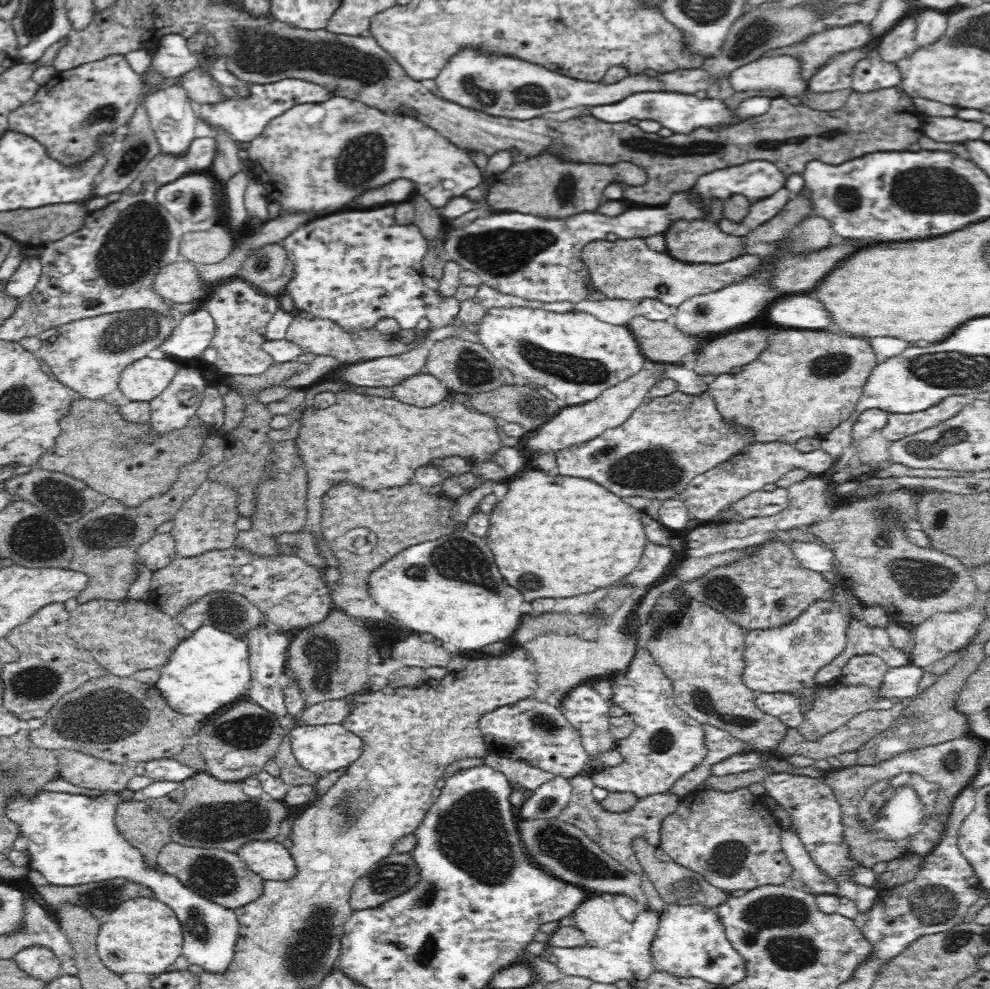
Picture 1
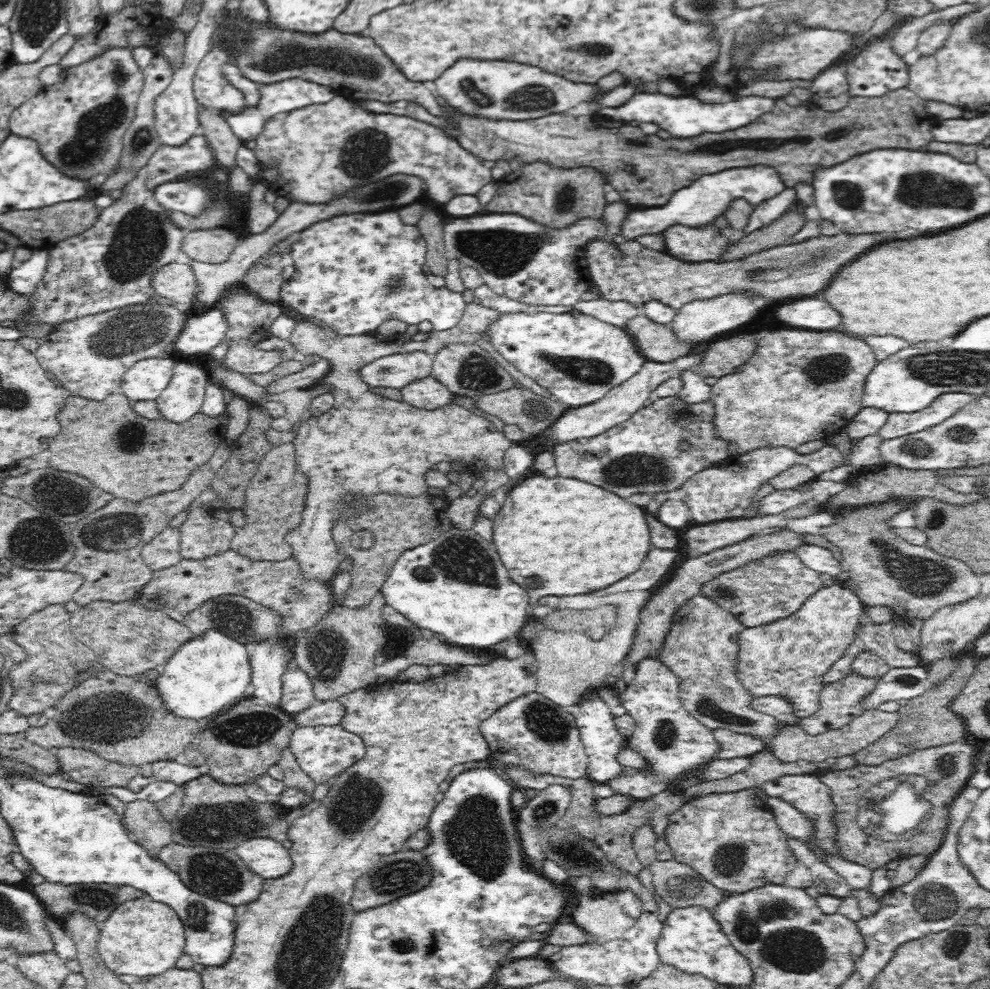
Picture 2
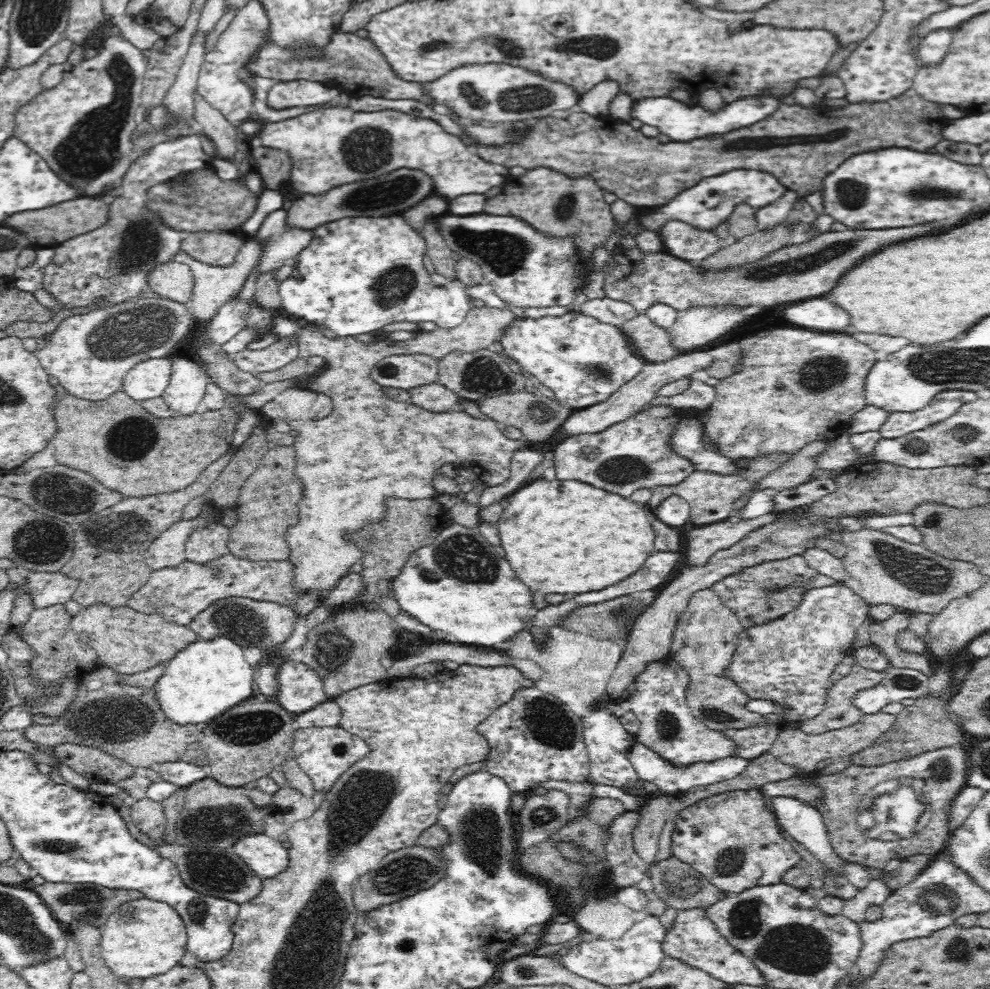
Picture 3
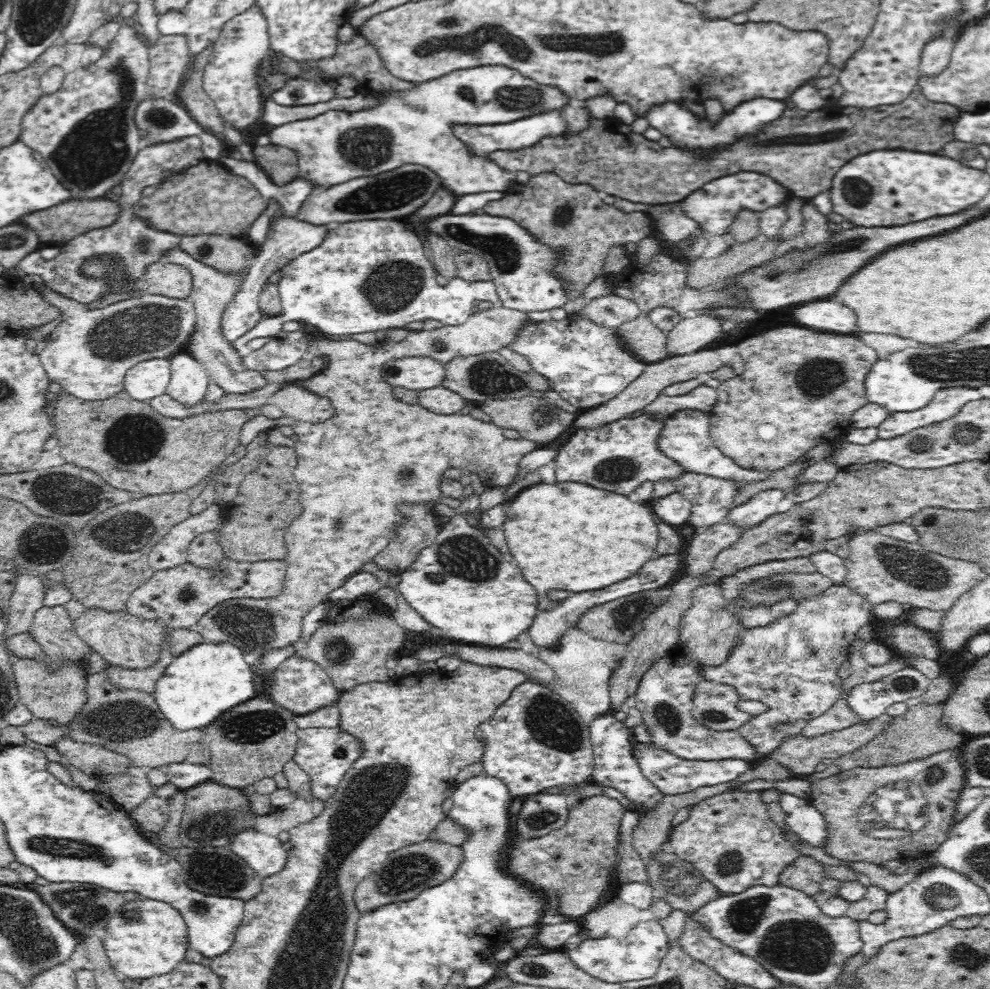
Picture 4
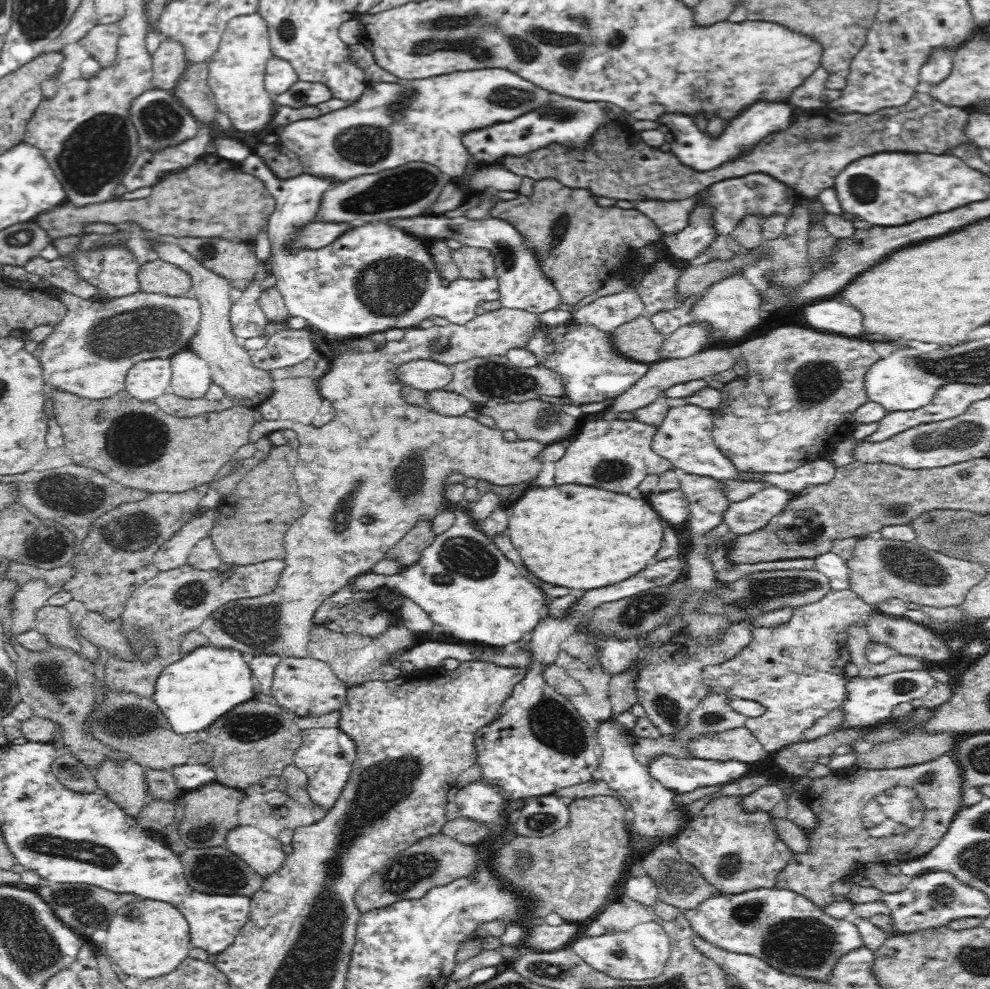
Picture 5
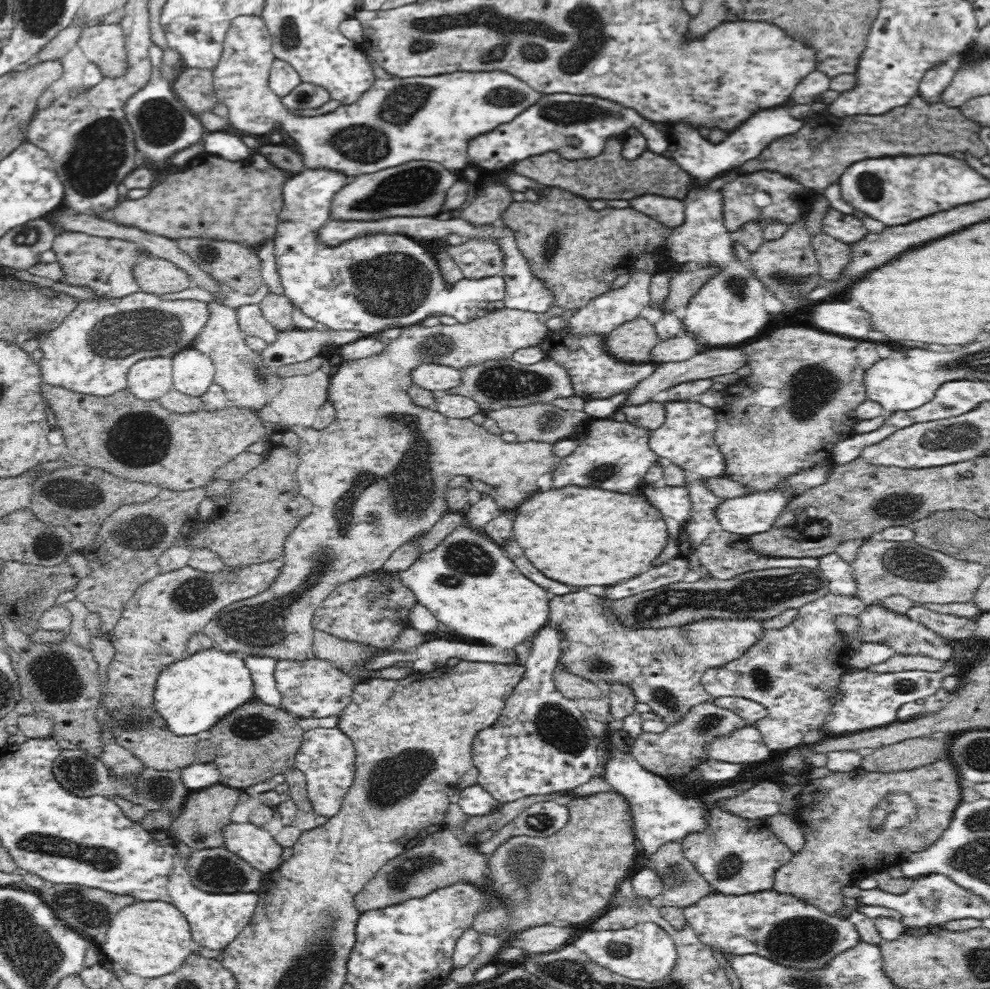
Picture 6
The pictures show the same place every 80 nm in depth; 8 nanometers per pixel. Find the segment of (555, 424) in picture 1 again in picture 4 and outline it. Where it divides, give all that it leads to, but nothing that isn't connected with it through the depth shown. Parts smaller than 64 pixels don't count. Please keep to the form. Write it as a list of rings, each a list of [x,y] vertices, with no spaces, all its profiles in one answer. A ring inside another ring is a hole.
[[[703,349],[686,356],[668,357],[656,363],[647,363],[643,373],[637,379],[634,379],[634,382],[631,382],[618,396],[598,405],[598,408],[588,409],[588,412],[583,410],[578,413],[574,426],[576,428],[598,429],[602,425],[608,425],[610,422],[614,422],[614,420],[626,418],[628,414],[632,415],[632,412],[636,412],[636,410],[640,411],[651,402],[654,402],[657,396],[660,396],[667,386],[677,382],[696,379],[702,373],[710,374],[724,365],[726,364],[720,360],[720,354],[716,349]]]

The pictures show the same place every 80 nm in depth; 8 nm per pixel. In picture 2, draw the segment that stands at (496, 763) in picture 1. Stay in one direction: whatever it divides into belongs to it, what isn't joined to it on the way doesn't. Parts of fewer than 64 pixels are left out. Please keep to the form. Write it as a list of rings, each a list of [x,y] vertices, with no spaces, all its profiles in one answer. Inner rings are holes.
[[[508,768],[509,776],[524,789],[532,788],[532,790],[544,790],[549,786],[560,785],[568,788],[570,791],[570,804],[563,816],[564,824],[571,826],[585,839],[593,842],[594,846],[600,847],[608,861],[622,869],[624,873],[638,876],[638,873],[644,867],[639,861],[638,855],[635,853],[633,839],[634,834],[643,825],[654,827],[656,836],[665,834],[665,829],[669,824],[669,815],[677,811],[685,800],[685,794],[681,791],[673,789],[665,790],[664,792],[655,794],[652,798],[639,800],[637,803],[630,805],[627,811],[622,814],[600,814],[598,810],[594,809],[595,796],[594,789],[598,784],[590,778],[578,778],[572,780],[571,778],[562,778],[562,776],[547,775],[532,775],[530,771],[524,768]]]

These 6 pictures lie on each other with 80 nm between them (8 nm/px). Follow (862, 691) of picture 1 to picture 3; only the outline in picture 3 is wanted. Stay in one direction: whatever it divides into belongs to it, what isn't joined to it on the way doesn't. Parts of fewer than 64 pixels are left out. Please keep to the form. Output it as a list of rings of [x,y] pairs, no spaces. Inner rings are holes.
[[[854,660],[851,671],[834,683],[822,714],[802,722],[801,730],[808,735],[820,735],[844,729],[860,722],[862,712],[852,702],[858,692],[877,686],[887,670],[872,670]]]

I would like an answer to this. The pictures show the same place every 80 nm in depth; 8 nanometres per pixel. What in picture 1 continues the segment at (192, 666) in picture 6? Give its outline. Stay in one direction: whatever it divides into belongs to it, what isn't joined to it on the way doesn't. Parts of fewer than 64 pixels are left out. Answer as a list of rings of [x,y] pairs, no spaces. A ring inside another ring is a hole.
[[[201,626],[175,646],[168,662],[159,671],[161,677],[154,686],[172,709],[182,715],[206,717],[244,697],[244,690],[251,681],[249,646],[242,638],[226,631]]]

